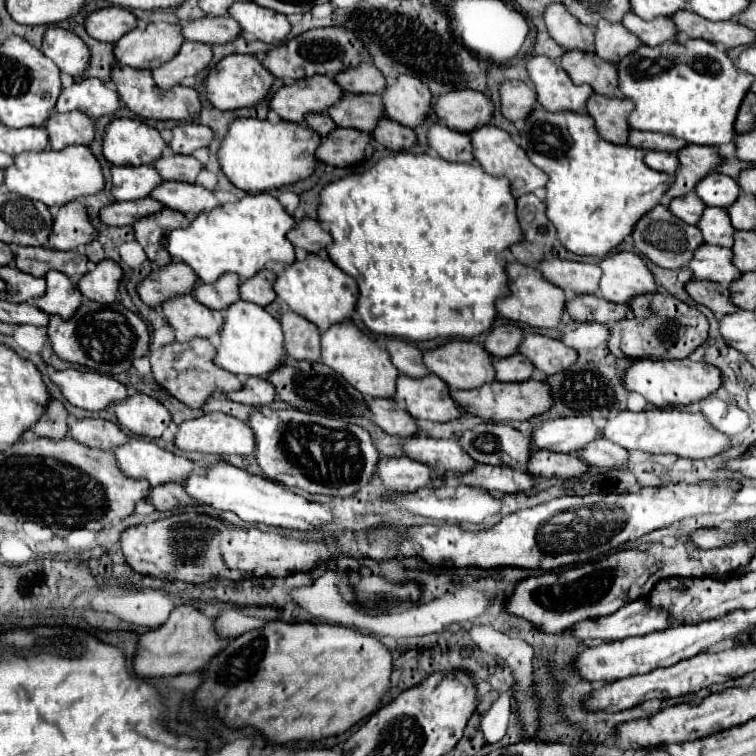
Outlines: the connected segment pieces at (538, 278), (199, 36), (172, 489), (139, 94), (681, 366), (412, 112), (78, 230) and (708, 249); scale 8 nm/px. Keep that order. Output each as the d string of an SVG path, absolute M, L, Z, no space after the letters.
M520 262L506 264L506 276L508 276L510 294L496 300L496 310L502 318L522 322L528 326L536 326L536 328L556 328L560 324L564 304L566 304L566 296L562 288L548 282L536 268L524 266Z
M204 16L198 20L180 22L180 26L184 40L194 40L204 44L226 44L228 40L234 40L240 34L238 22L234 22L230 16L220 16L220 18Z
M166 482L166 484L150 488L146 502L162 512L178 510L184 506L194 506L194 500L182 490L180 482Z
M116 66L112 70L112 82L116 84L116 92L120 96L120 102L132 110L136 116L146 120L188 120L190 116L196 116L200 112L200 100L198 92L188 86L174 86L170 90L160 90L152 82L150 70L136 70L130 66Z
M636 360L622 372L622 384L628 392L638 392L656 408L678 408L698 402L712 394L720 384L720 370L706 362L684 360Z
M398 76L394 84L388 84L384 90L382 90L382 114L394 122L400 122L402 126L408 126L408 128L414 128L418 126L426 112L428 112L428 106L430 106L430 90L428 86L418 80L416 76Z
M80 200L68 202L60 206L54 216L54 224L48 236L48 248L54 250L76 250L90 240L94 240L96 232L88 220L86 208Z
M708 244L694 250L690 270L696 280L710 280L724 286L730 286L730 282L740 274L740 270L734 270L734 264L730 262L730 248Z

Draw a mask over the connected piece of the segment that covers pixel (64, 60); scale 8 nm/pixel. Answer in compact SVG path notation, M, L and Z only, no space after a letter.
M50 26L42 38L42 54L50 58L60 72L78 76L86 70L90 52L88 46L70 30Z

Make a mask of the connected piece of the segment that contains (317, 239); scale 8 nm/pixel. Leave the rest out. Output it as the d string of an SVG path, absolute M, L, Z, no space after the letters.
M312 218L300 220L290 232L288 240L304 252L322 252L330 244L330 234Z

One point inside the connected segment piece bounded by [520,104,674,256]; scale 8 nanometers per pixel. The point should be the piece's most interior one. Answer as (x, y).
(596, 190)

